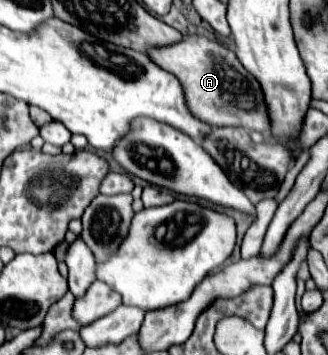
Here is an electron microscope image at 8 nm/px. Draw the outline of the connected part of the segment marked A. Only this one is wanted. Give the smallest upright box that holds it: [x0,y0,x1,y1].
[146,35,268,133]

